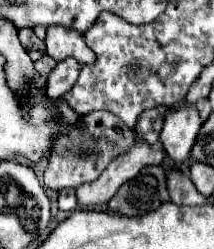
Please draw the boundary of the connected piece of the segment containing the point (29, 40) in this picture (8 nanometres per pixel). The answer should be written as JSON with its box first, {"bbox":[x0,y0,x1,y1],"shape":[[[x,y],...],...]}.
{"bbox":[19,28,45,62],"shape":[[[31,28],[19,30],[19,40],[21,40],[21,46],[27,50],[27,54],[31,56],[33,62],[39,60],[39,58],[45,54],[45,44],[43,44],[43,40],[39,40]]]}

